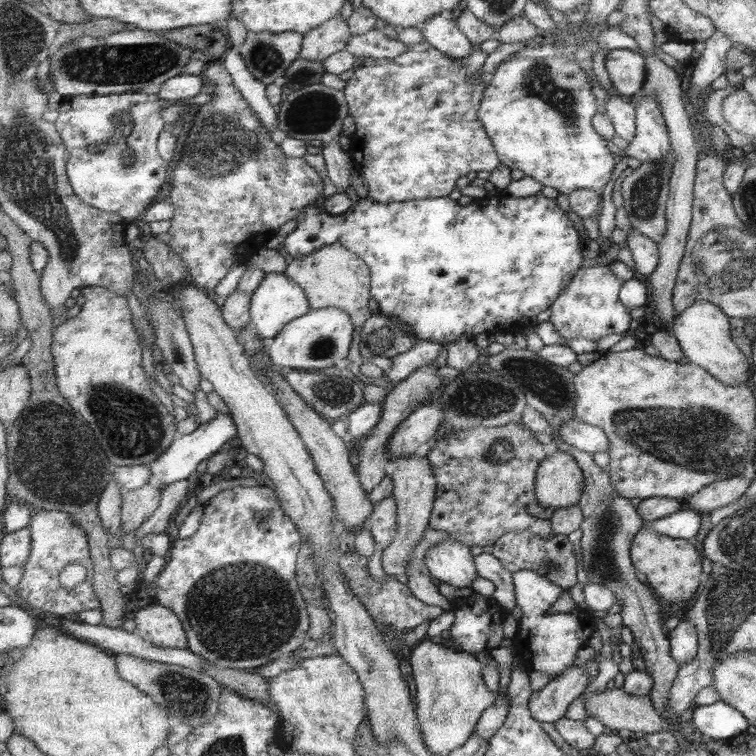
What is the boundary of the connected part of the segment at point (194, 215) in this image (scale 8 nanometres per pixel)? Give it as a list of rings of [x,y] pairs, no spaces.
[[[221,61],[205,66],[202,75],[206,83],[214,85],[215,98],[195,112],[185,152],[171,173],[172,188],[168,200],[176,206],[177,213],[171,220],[172,227],[168,232],[171,240],[168,243],[187,263],[194,284],[213,292],[235,262],[247,261],[283,224],[297,219],[308,207],[319,204],[325,182],[304,158],[288,158],[273,142],[271,132],[263,126]]]

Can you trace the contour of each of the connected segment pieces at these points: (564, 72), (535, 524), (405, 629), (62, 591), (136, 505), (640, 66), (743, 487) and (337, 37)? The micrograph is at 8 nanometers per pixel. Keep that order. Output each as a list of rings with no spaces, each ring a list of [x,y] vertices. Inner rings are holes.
[[[578,24],[572,32],[563,32],[563,45],[555,38],[545,38],[537,46],[527,47],[497,68],[485,90],[477,113],[496,146],[500,163],[535,178],[545,189],[551,187],[561,194],[585,188],[601,192],[613,176],[613,152],[592,123],[599,112],[593,82],[577,62],[579,46],[589,48],[592,54],[603,50],[597,40],[607,29],[606,24],[589,29]]]
[[[524,424],[503,427],[478,427],[463,430],[439,440],[431,446],[427,457],[437,478],[437,494],[431,516],[432,528],[451,532],[451,537],[471,546],[494,545],[509,532],[533,532],[541,538],[553,538],[552,516],[556,509],[547,508],[537,500],[536,476],[541,461],[547,458],[545,446]]]
[[[353,550],[341,555],[341,572],[345,580],[349,582],[349,588],[361,598],[361,602],[367,606],[371,617],[376,621],[385,643],[394,649],[398,643],[403,643],[404,636],[412,632],[417,626],[424,622],[433,621],[445,612],[445,608],[427,604],[424,600],[419,600],[411,590],[408,583],[402,584],[393,575],[387,575],[385,581],[379,581],[369,572],[370,558],[361,555],[359,551]]]
[[[45,509],[34,512],[28,527],[32,538],[31,558],[23,567],[22,578],[16,587],[19,599],[42,610],[43,614],[51,612],[63,618],[75,617],[83,610],[99,609],[100,600],[93,587],[95,562],[92,559],[88,533],[85,532],[85,529],[73,520],[71,513]],[[77,562],[87,567],[89,571],[87,580],[75,588],[61,587],[59,574],[63,571],[63,567]]]
[[[154,483],[135,490],[123,490],[122,521],[126,533],[139,530],[140,526],[159,508],[162,492]]]
[[[615,48],[606,55],[605,67],[613,86],[623,97],[633,99],[641,93],[647,79],[641,53]]]
[[[746,476],[731,477],[711,483],[704,490],[699,491],[696,495],[687,498],[690,508],[697,512],[709,513],[715,508],[729,506],[747,493],[751,486],[752,478]]]
[[[340,14],[304,35],[300,56],[311,61],[324,61],[347,47],[351,39],[348,20]]]

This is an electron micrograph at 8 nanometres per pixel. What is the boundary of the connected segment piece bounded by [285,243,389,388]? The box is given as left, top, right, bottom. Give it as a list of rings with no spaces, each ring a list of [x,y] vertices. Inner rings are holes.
[[[337,243],[314,253],[290,259],[285,274],[290,280],[299,284],[301,288],[305,288],[306,296],[309,297],[312,308],[337,307],[345,309],[345,312],[351,315],[351,319],[355,323],[355,334],[353,334],[353,344],[351,344],[349,356],[346,358],[349,361],[346,368],[354,374],[356,380],[365,382],[366,385],[383,385],[383,388],[386,388],[389,385],[388,378],[383,376],[382,379],[369,379],[367,376],[363,376],[359,370],[363,363],[359,349],[360,331],[365,321],[374,314],[369,308],[372,297],[372,272],[365,260],[357,253],[345,248],[341,243]]]

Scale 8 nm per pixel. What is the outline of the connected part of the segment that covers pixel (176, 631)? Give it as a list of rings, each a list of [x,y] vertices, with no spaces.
[[[161,604],[140,608],[134,614],[135,633],[150,644],[167,649],[188,649],[184,625],[173,609]]]

